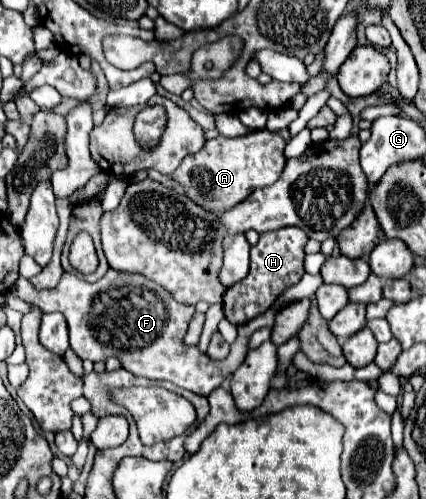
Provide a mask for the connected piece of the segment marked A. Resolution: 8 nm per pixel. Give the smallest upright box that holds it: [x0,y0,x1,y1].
[172,130,286,212]

